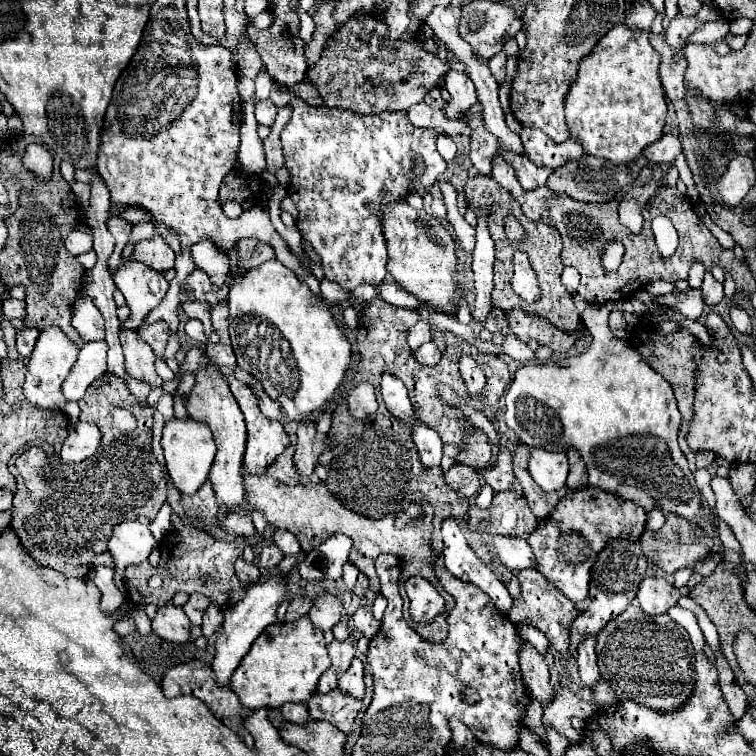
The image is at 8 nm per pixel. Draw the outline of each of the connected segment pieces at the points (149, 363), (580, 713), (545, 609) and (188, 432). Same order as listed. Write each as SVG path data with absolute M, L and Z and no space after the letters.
M119 329L119 339L125 353L127 373L135 379L147 381L153 388L161 387L163 379L155 370L155 355L151 347L139 337L135 329Z
M563 685L559 693L555 693L553 701L547 705L547 709L543 711L543 723L551 725L559 735L565 735L571 745L575 745L581 735L573 729L571 719L579 717L579 719L589 719L599 707L595 703L587 703L581 701L573 689L569 685Z
M525 569L519 571L517 579L521 581L521 595L513 601L513 609L509 611L509 619L513 623L531 623L535 625L539 631L545 633L545 637L551 641L553 649L557 653L561 653L565 659L569 659L569 629L573 619L579 615L577 607L573 601L569 601L565 595L561 595L561 591L557 591L557 587L547 581L545 577L541 577L541 573L537 573L537 569Z
M173 419L163 427L163 439L161 439L163 451L165 451L165 461L167 461L167 471L173 487L179 493L185 495L195 495L201 485L207 481L211 465L215 461L215 441L205 423L193 421L193 419Z

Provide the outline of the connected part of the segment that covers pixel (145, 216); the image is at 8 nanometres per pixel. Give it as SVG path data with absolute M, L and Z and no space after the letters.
M132 206L125 207L125 211L123 211L123 215L121 215L121 217L133 225L152 221L152 215L149 212L145 211L144 209L142 210L141 208Z

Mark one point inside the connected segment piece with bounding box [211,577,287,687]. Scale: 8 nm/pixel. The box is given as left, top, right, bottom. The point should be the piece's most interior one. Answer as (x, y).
(243, 624)

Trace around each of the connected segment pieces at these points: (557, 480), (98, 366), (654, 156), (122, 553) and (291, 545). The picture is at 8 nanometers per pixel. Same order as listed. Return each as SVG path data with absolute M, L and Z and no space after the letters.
M531 449L529 473L533 481L545 491L559 491L565 487L569 463L565 453L549 453L545 449Z
M85 343L79 351L79 359L63 383L63 395L67 401L81 401L87 387L107 371L107 343Z
M665 133L659 141L649 145L643 155L653 163L671 163L681 153L681 141L677 135Z
M125 519L113 527L113 533L109 539L109 551L115 559L115 585L124 597L127 597L127 590L123 582L125 568L128 565L137 565L137 563L145 561L151 551L158 547L159 543L150 529L139 521Z
M273 529L273 541L287 557L293 557L301 551L301 545L299 545L297 537L293 533L285 531L285 529Z

